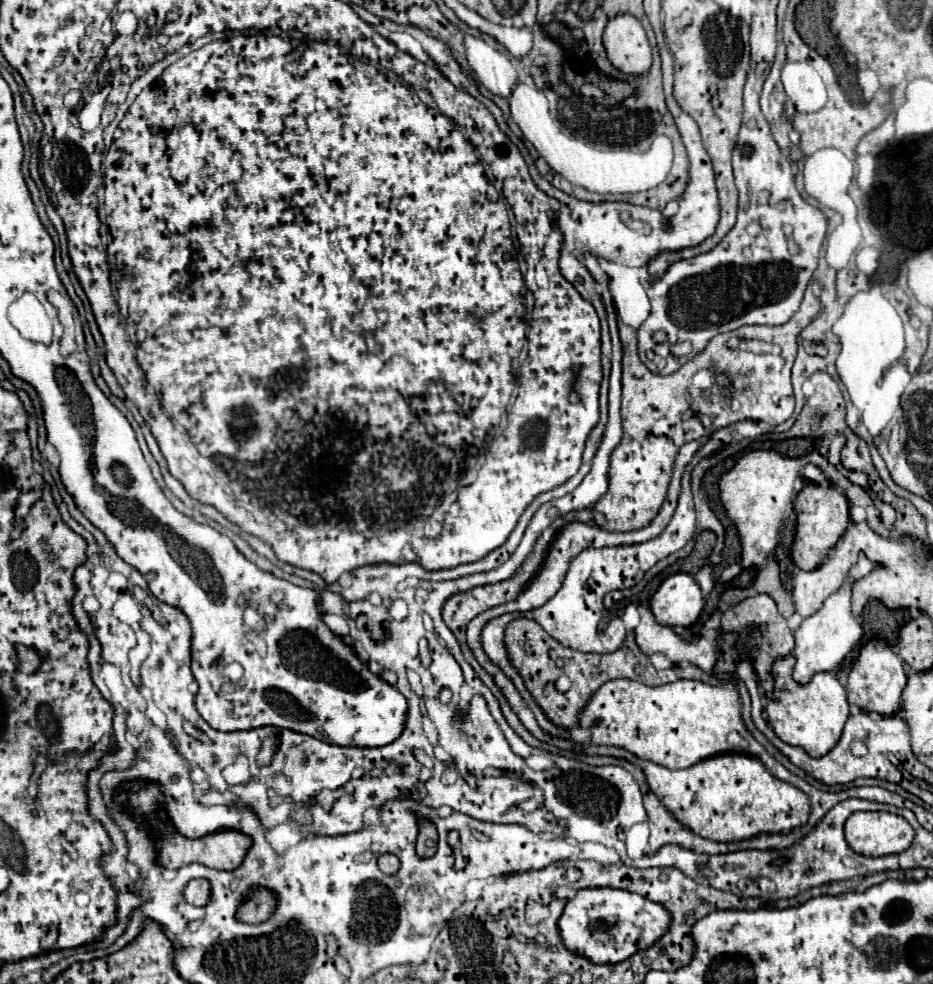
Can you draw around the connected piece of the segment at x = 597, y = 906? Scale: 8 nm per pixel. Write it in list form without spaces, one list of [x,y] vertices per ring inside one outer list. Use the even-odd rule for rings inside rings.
[[[585,888],[567,900],[557,922],[565,948],[593,964],[617,964],[655,944],[657,936],[669,928],[669,912],[639,894],[615,888]]]

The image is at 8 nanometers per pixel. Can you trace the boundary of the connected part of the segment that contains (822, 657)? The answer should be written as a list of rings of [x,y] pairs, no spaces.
[[[863,552],[859,554],[859,562],[851,568],[845,584],[841,586],[841,590],[837,590],[833,596],[829,596],[823,604],[823,608],[819,612],[815,612],[813,616],[805,618],[801,628],[795,630],[795,658],[797,658],[797,664],[793,668],[793,680],[799,682],[799,684],[807,684],[813,674],[817,672],[829,672],[829,670],[835,670],[843,658],[853,650],[853,646],[861,640],[863,636],[863,628],[861,624],[855,620],[855,616],[851,614],[851,586],[867,576],[871,570],[879,568],[877,562],[871,562]]]

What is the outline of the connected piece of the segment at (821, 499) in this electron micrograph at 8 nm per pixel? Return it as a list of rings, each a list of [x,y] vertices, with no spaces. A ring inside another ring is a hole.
[[[809,484],[799,492],[795,500],[795,512],[797,512],[797,532],[791,548],[793,562],[801,570],[811,572],[823,564],[829,550],[837,544],[837,540],[843,536],[845,528],[849,526],[849,504],[847,498],[837,488]]]

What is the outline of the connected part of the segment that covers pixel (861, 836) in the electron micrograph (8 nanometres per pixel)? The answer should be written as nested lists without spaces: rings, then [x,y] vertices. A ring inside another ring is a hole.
[[[853,812],[845,822],[849,846],[863,856],[901,854],[915,838],[911,824],[891,812]]]

